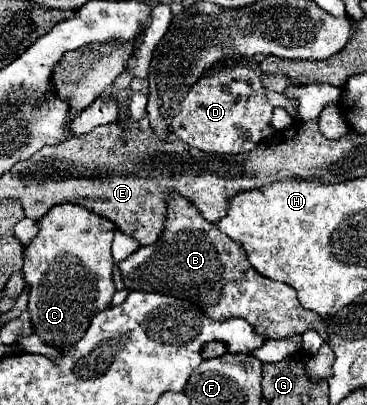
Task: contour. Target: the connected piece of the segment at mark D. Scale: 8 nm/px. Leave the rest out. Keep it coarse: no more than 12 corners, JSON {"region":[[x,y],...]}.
{"region":[[255,70],[201,78],[169,126],[211,154],[253,150],[273,106]]}

